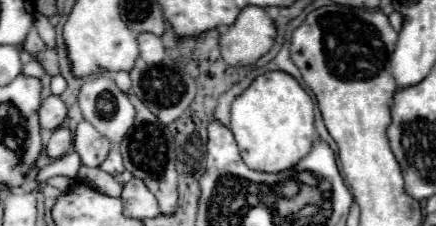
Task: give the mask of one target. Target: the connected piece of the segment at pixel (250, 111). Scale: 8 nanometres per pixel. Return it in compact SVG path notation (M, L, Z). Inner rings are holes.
M283 71L259 75L251 87L231 103L231 131L241 159L253 171L281 173L299 163L313 147L313 101L305 89Z

